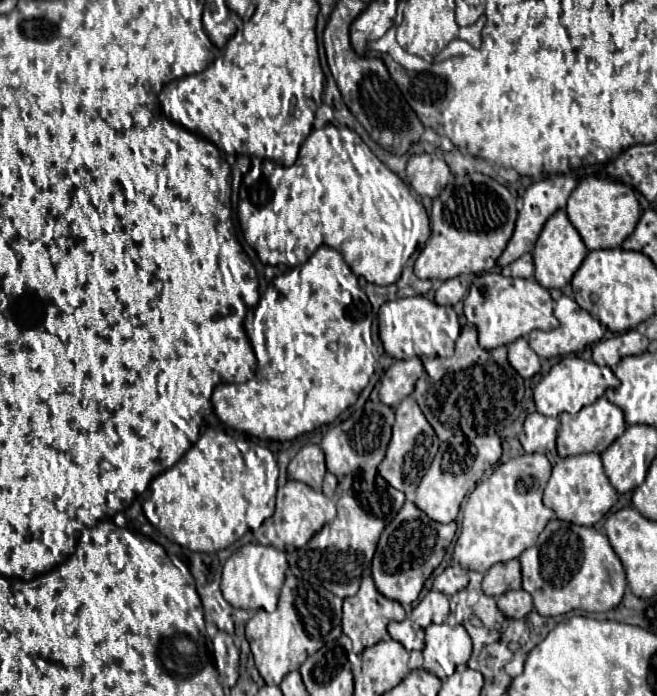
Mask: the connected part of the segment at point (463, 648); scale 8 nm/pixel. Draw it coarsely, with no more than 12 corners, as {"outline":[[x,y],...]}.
{"outline":[[433,624],[423,666],[441,680],[467,664],[471,638],[461,624]]}

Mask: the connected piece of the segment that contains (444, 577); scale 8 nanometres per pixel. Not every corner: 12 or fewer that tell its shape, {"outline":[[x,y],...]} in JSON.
{"outline":[[459,566],[445,568],[433,588],[447,596],[463,590],[469,578]]}

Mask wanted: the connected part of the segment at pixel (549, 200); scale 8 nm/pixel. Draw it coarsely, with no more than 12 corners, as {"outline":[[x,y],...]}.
{"outline":[[577,178],[531,184],[497,266],[531,252],[547,218],[565,208]]}

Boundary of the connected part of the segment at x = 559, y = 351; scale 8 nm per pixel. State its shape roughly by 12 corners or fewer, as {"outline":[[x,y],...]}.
{"outline":[[565,294],[559,326],[533,330],[529,346],[543,358],[581,352],[605,334],[601,322]]}

